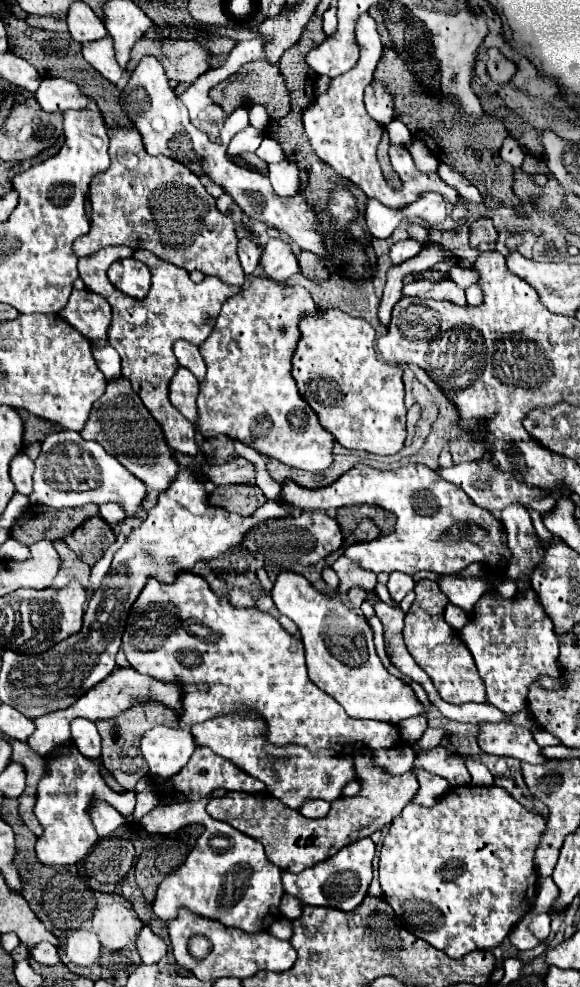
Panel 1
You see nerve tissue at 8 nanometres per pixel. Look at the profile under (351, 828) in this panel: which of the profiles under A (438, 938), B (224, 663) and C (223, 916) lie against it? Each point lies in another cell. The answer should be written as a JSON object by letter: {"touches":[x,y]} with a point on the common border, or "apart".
{"A":{"touches":[399,814]},"B":{"touches":[362,749]},"C":{"touches":[249,837]}}

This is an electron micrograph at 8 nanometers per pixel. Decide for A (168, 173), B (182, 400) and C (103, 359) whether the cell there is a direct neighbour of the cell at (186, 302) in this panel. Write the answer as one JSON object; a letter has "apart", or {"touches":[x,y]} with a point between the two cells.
{"A":{"touches":[136,251]},"B":{"touches":[173,405]},"C":{"touches":[119,357]}}

